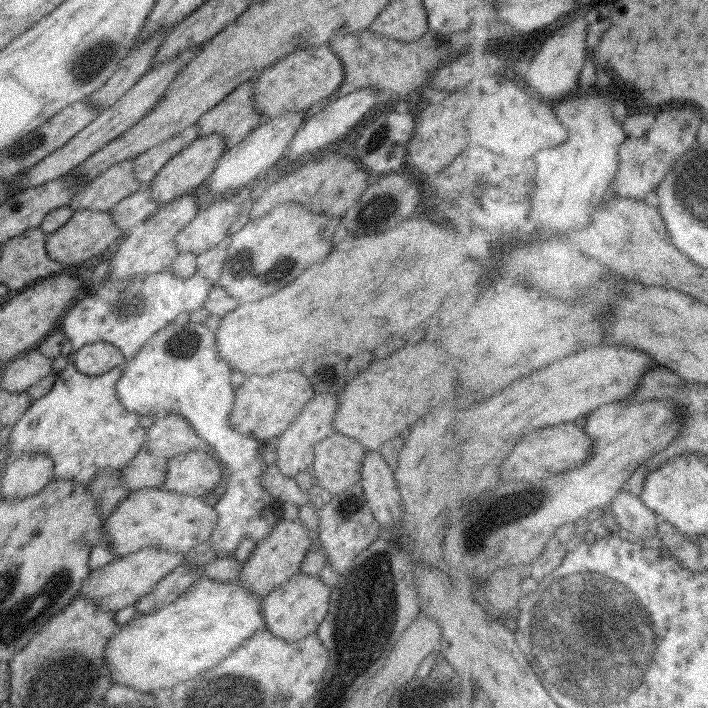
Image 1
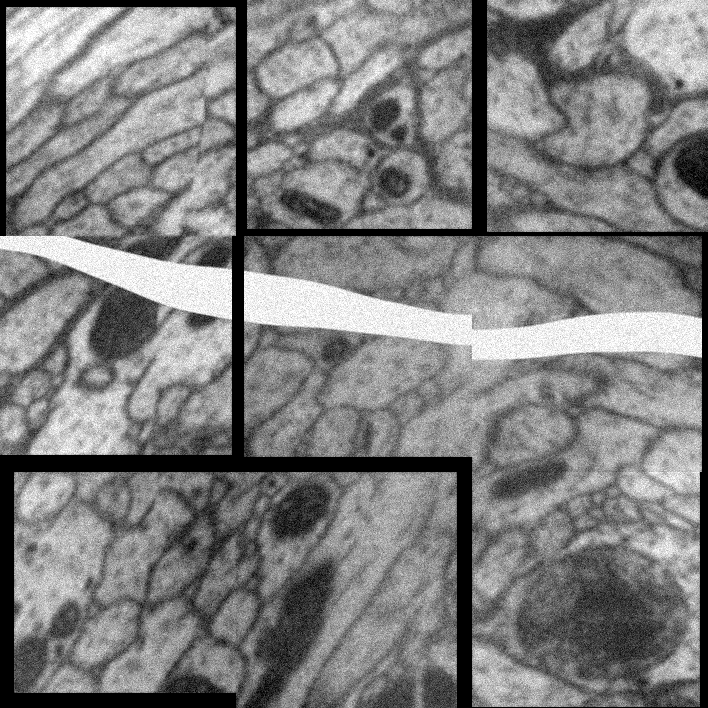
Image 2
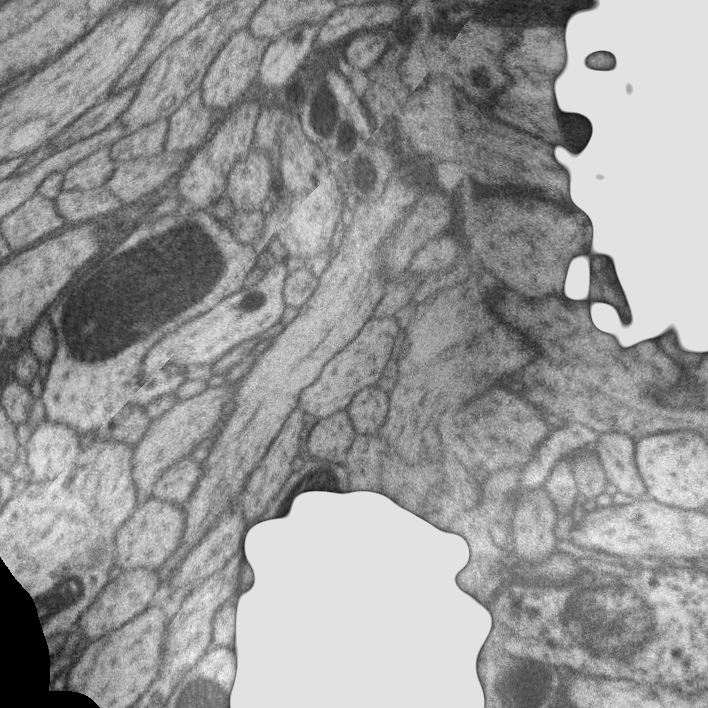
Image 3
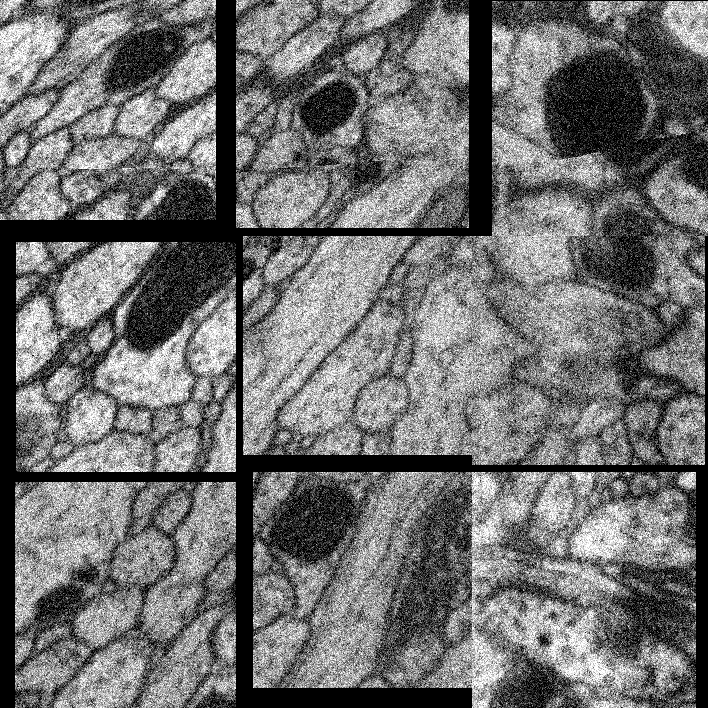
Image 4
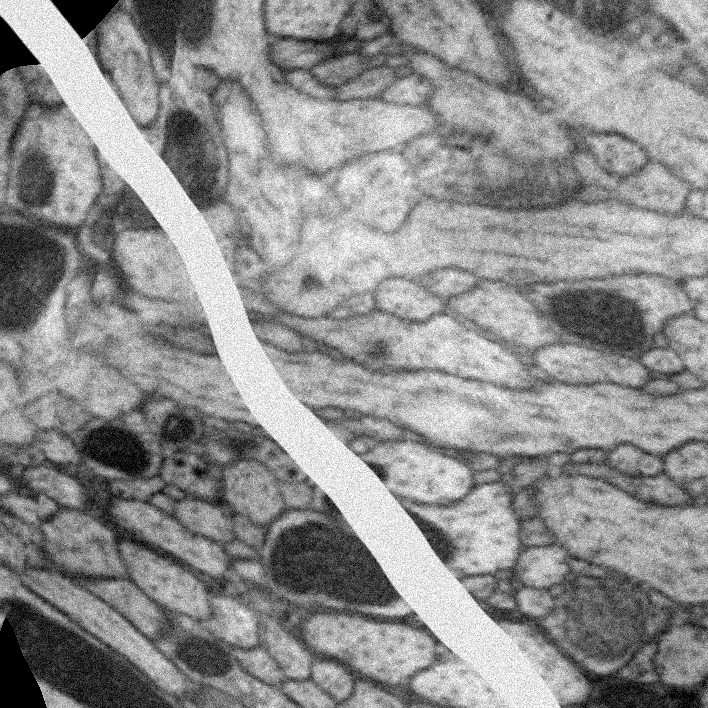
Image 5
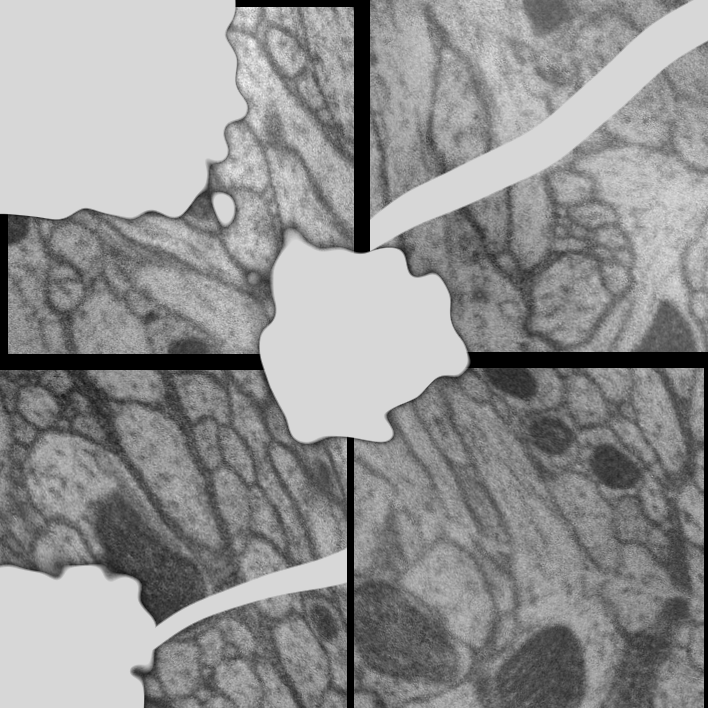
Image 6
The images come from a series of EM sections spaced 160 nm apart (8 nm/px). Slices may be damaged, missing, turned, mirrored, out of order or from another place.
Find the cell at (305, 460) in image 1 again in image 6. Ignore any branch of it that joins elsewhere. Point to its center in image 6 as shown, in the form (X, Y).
(236, 158)

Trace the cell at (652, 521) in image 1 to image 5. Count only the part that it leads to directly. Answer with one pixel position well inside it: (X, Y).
(289, 51)

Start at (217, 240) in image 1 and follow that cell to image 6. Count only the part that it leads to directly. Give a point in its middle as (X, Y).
(233, 678)

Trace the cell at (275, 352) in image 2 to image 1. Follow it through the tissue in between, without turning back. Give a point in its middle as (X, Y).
(269, 401)

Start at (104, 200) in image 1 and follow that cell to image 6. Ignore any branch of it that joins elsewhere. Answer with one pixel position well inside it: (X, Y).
(234, 453)

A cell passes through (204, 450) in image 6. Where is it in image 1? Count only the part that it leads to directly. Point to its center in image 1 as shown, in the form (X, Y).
(132, 211)

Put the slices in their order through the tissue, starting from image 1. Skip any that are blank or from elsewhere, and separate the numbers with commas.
1, 2, 3, 4, 5, 6

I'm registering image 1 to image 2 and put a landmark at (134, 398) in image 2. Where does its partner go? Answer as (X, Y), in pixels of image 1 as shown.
(133, 379)

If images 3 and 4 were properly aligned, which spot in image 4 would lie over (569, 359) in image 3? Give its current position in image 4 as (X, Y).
(582, 344)

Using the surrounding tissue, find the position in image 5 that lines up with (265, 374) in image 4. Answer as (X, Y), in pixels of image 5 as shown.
(462, 404)

